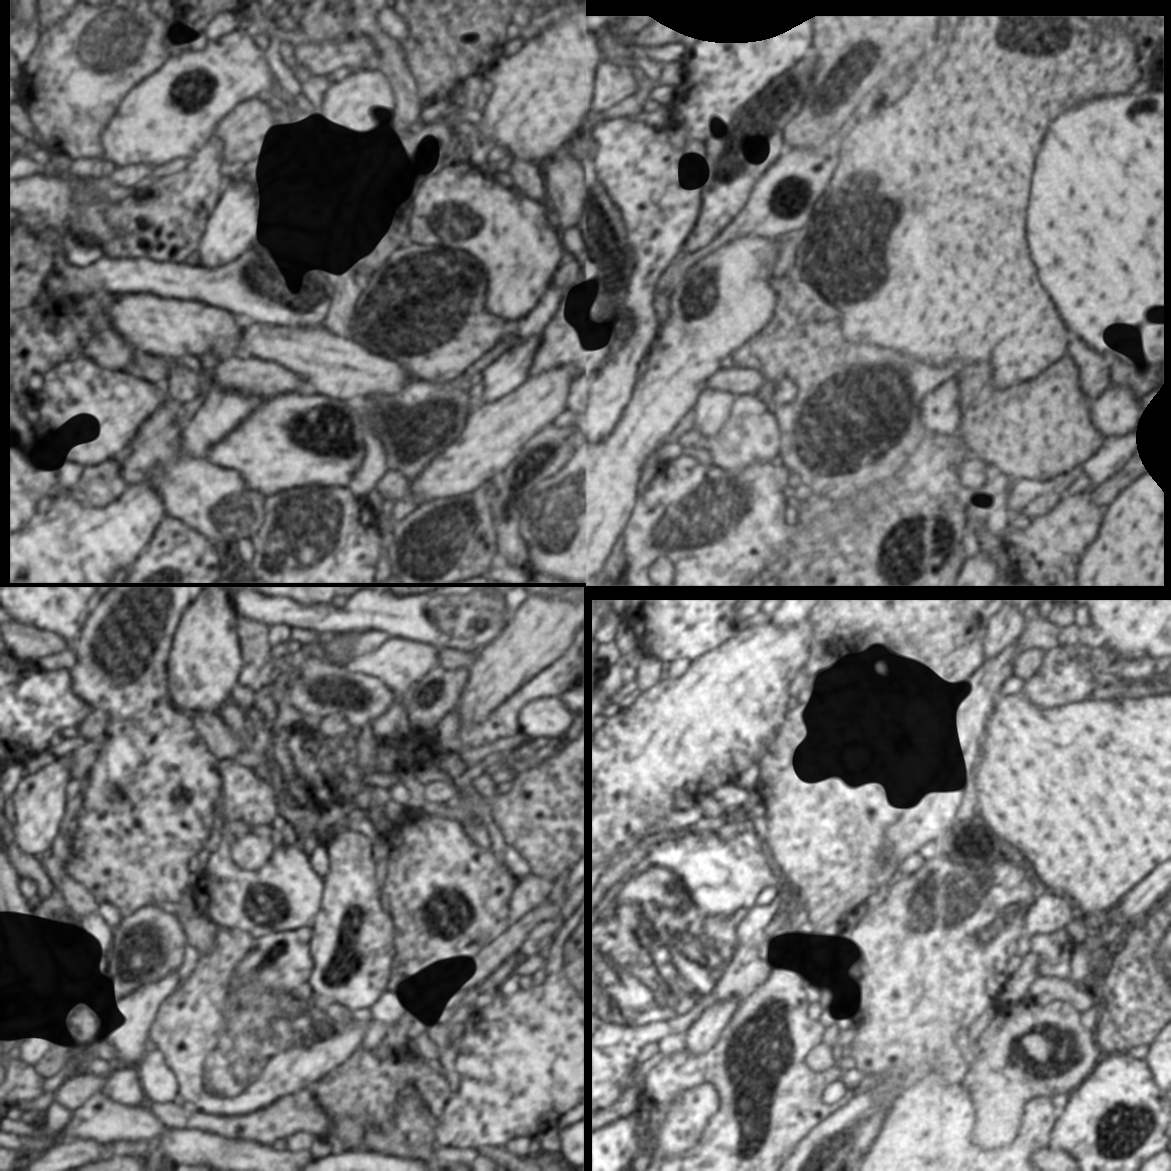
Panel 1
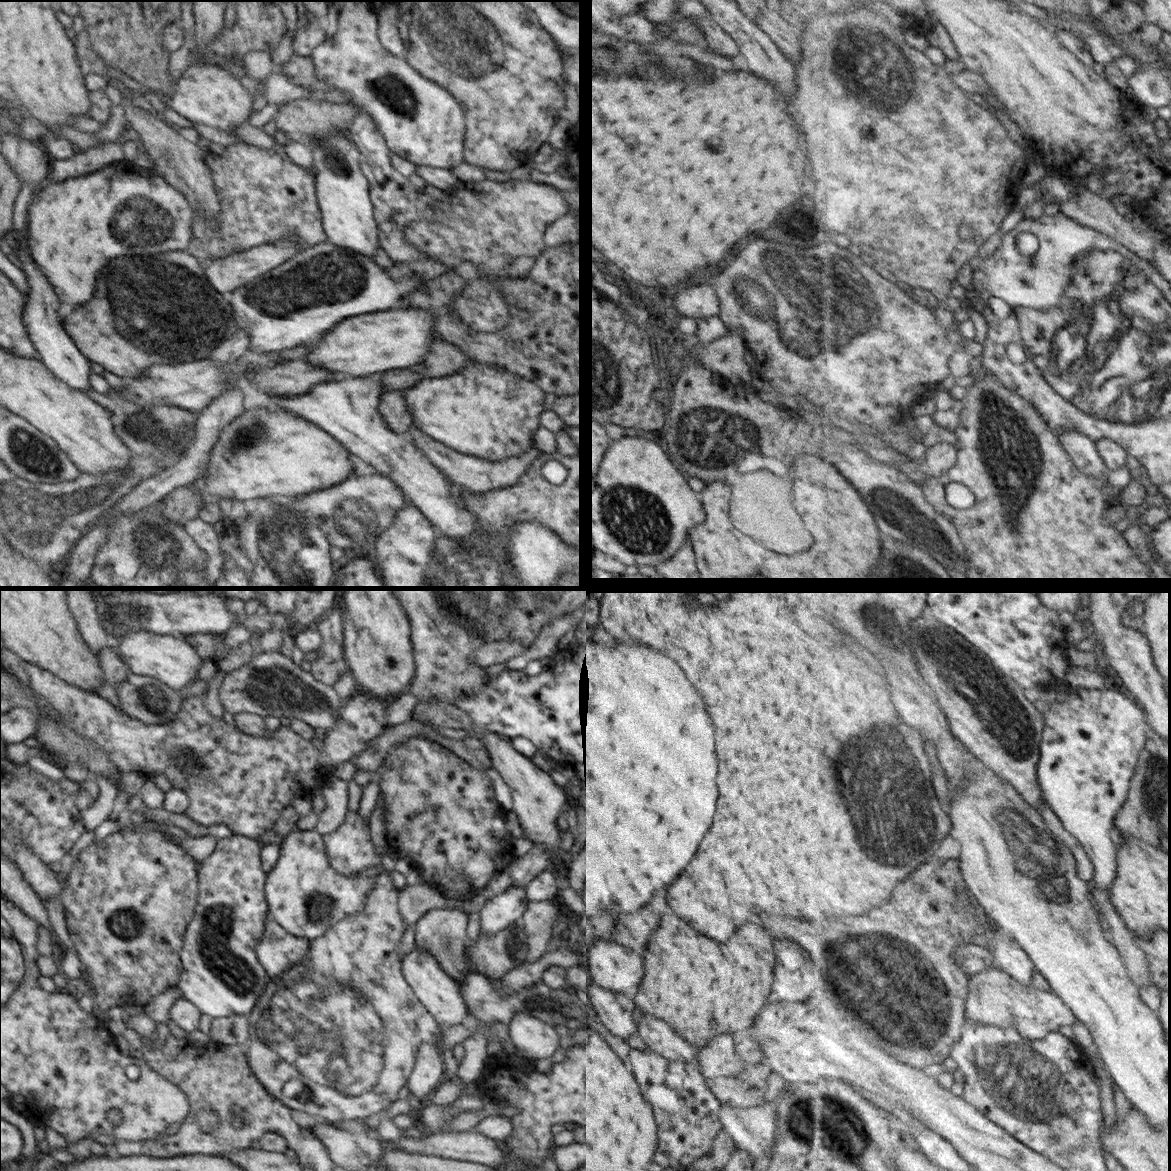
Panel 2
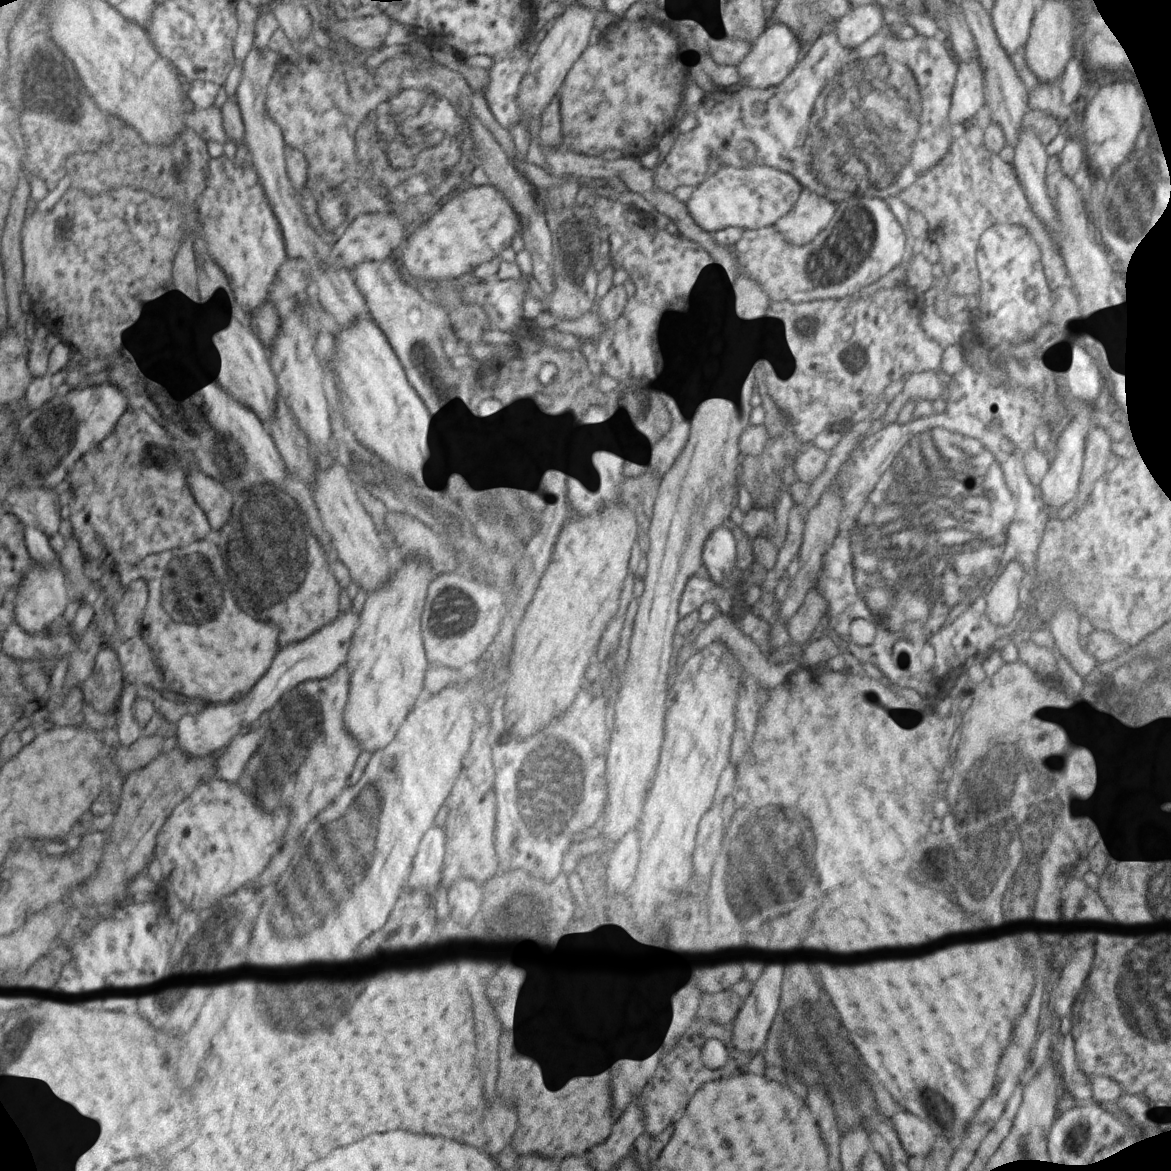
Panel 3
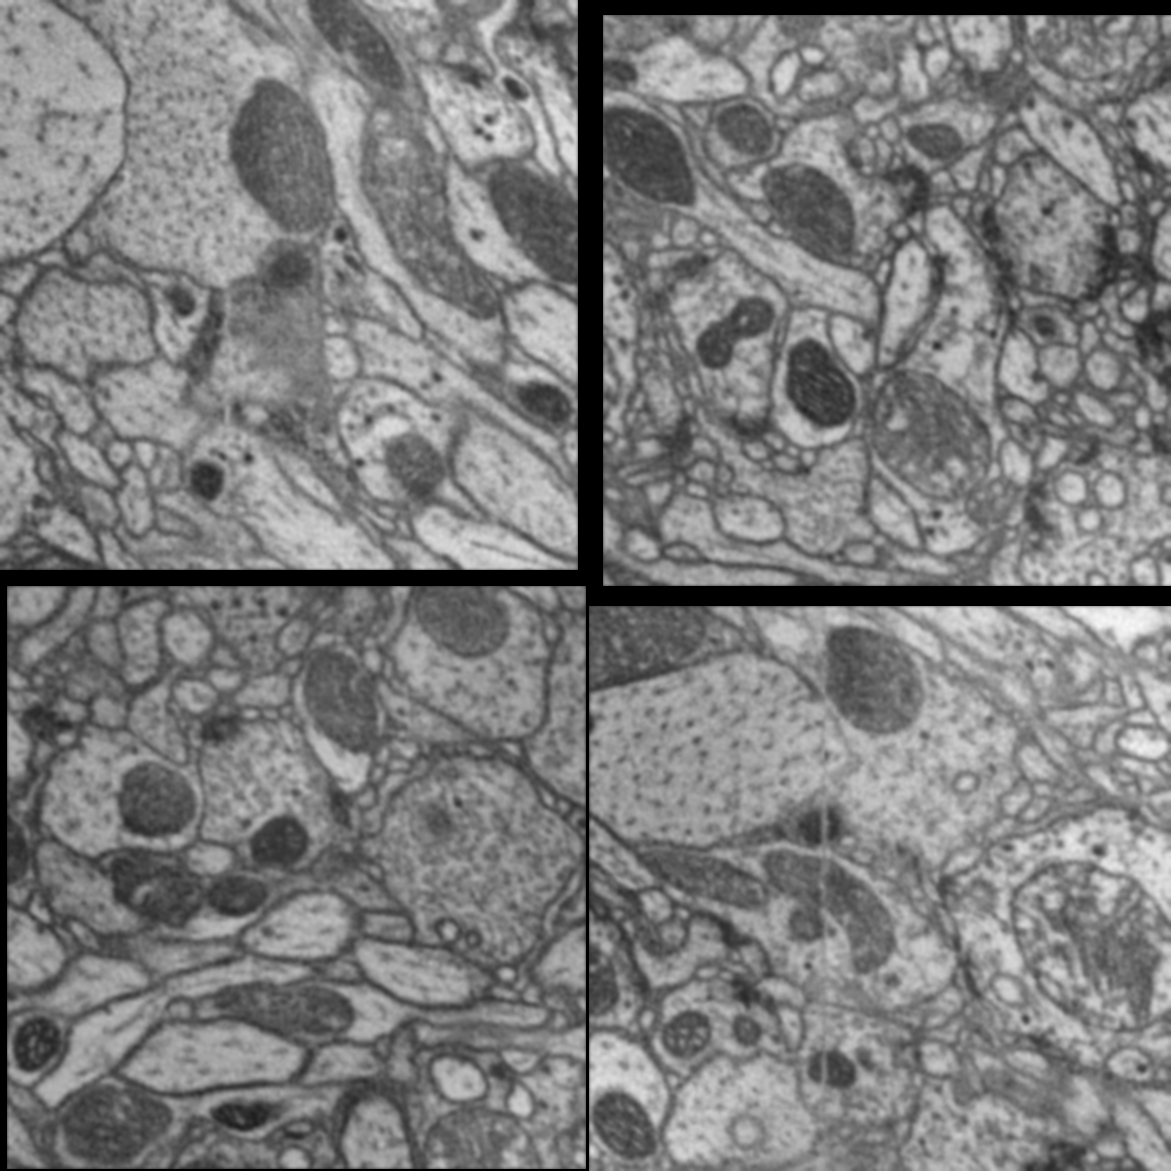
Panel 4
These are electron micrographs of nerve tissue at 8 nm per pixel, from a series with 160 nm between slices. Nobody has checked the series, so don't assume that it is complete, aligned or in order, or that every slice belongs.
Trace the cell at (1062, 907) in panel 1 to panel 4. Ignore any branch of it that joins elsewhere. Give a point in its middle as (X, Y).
(657, 907)

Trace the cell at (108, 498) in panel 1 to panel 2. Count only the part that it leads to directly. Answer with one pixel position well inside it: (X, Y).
(476, 476)

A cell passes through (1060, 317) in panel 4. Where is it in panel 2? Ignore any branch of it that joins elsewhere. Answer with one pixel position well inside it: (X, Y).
(441, 932)

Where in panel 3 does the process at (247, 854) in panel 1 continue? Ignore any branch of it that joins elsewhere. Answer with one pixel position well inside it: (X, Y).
(844, 122)

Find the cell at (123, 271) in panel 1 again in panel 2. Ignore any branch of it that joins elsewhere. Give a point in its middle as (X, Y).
(297, 304)

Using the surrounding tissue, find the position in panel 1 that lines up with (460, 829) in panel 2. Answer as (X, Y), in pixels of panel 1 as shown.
(123, 825)

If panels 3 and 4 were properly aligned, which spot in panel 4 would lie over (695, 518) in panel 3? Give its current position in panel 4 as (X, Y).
(631, 144)

